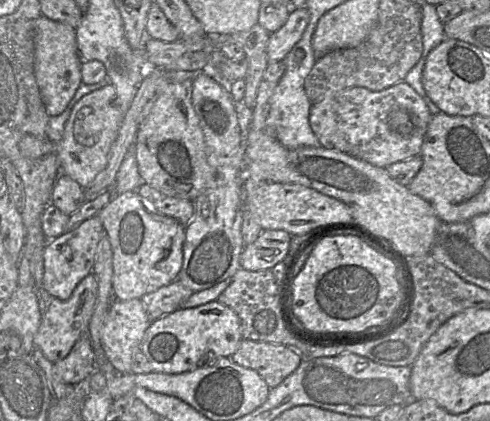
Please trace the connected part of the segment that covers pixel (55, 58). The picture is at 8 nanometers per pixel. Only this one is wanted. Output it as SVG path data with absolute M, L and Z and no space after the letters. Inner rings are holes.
M40 16L34 37L34 72L41 98L50 117L60 115L82 84L82 58L79 54L76 29Z

